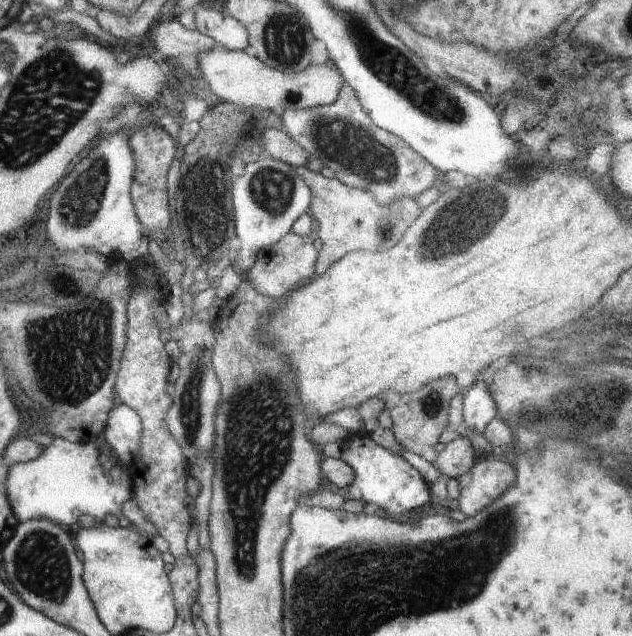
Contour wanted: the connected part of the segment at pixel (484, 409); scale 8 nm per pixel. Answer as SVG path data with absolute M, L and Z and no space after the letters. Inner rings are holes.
M479 379L473 386L462 391L464 424L478 434L483 434L485 426L497 418L497 404L486 384Z

